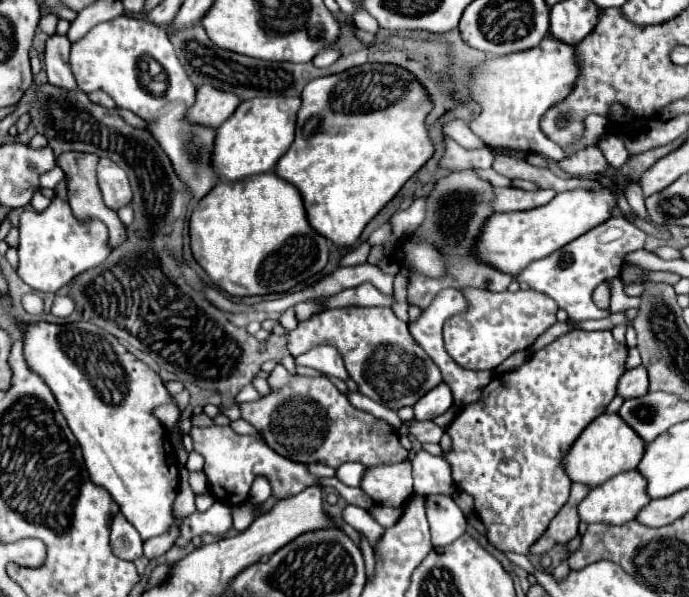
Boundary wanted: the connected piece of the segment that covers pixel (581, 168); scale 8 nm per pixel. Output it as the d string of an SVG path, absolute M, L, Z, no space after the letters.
M592 143L588 147L576 149L574 153L566 155L562 161L558 161L560 169L572 177L588 177L588 175L600 175L610 165L598 147L598 143Z

